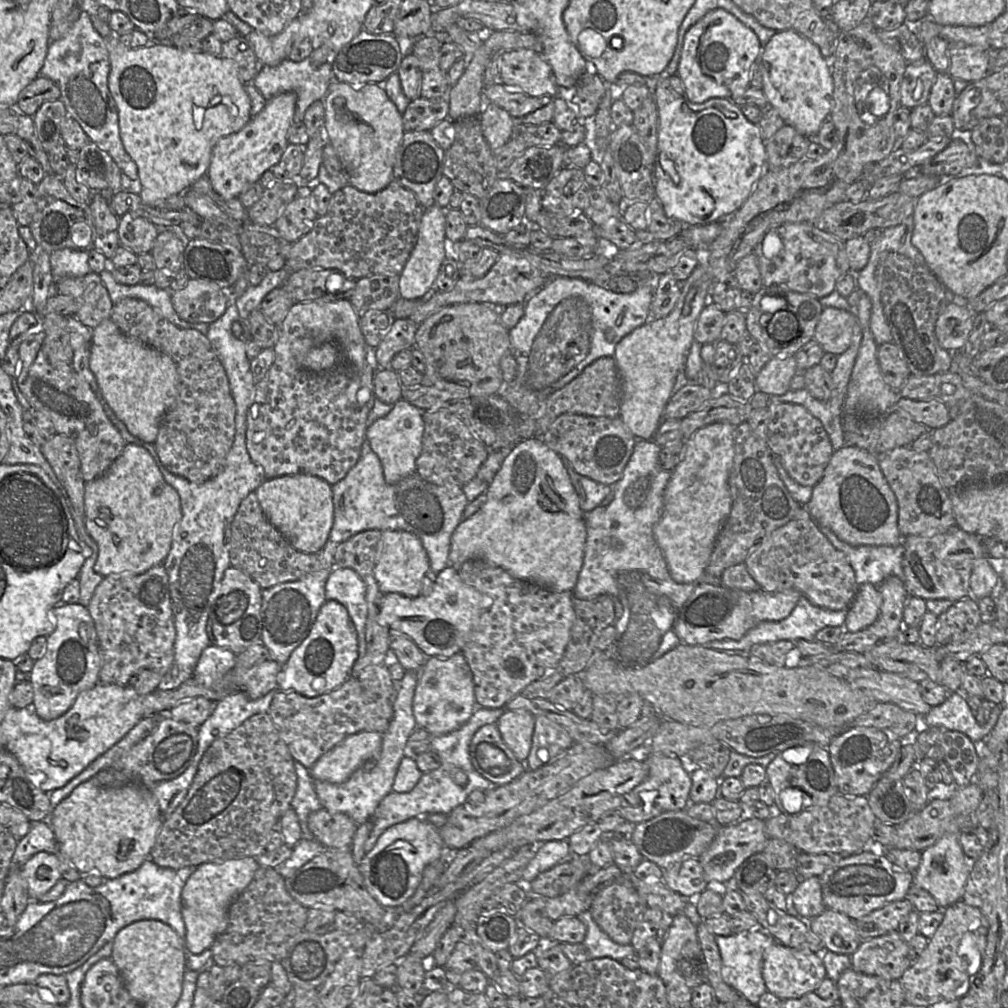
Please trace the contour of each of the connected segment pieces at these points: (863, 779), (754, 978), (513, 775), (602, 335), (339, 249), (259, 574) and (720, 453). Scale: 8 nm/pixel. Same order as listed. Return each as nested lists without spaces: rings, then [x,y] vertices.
[[[872,727],[846,728],[827,746],[834,769],[838,793],[845,796],[866,796],[891,767],[902,748],[901,738],[888,730]]]
[[[759,927],[729,936],[715,936],[715,939],[722,959],[723,980],[743,999],[756,1006],[762,994],[767,991],[762,975],[763,953],[776,940]]]
[[[496,724],[484,725],[475,733],[470,759],[475,770],[495,786],[512,782],[527,769],[505,744]]]
[[[649,273],[647,276],[635,277],[637,288],[635,291],[623,294],[615,293],[605,288],[592,284],[580,278],[567,278],[567,277],[550,277],[548,282],[540,288],[540,290],[525,304],[525,312],[515,327],[509,330],[510,336],[510,350],[517,362],[517,376],[510,383],[504,383],[503,388],[497,393],[500,394],[518,414],[519,419],[521,415],[530,416],[537,412],[541,403],[553,392],[561,389],[575,377],[577,377],[585,367],[590,365],[595,360],[601,357],[613,357],[616,345],[629,333],[639,326],[645,324],[649,319],[649,311],[652,300],[654,298],[656,289],[658,287],[659,279],[662,274]]]
[[[393,179],[386,188],[373,194],[360,191],[351,185],[346,185],[332,195],[332,200],[327,214],[324,216],[318,216],[312,230],[293,243],[284,268],[289,273],[310,268],[336,269],[342,272],[347,278],[354,278],[355,280],[375,274],[400,275],[417,242],[418,230],[424,209],[425,208],[418,201],[416,195],[395,179]]]
[[[251,492],[240,504],[231,527],[230,565],[249,575],[262,589],[297,581],[319,569],[318,553],[295,549],[268,521],[256,492]]]
[[[716,422],[697,430],[686,440],[684,457],[665,488],[663,511],[653,535],[677,583],[696,584],[706,572],[717,537],[731,512],[729,476],[735,455],[735,428]]]

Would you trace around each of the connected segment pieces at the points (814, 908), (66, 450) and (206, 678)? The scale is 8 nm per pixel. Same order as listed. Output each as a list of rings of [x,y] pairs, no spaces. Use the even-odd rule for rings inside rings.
[[[819,877],[800,879],[796,890],[789,896],[797,917],[810,920],[825,909]]]
[[[56,433],[48,438],[40,449],[64,486],[76,513],[84,515],[86,482],[81,474],[81,462],[74,440]]]
[[[210,645],[203,650],[192,677],[205,687],[222,679],[236,663],[236,655],[226,648]]]

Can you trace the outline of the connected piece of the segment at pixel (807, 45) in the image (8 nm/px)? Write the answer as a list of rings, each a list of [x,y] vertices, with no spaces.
[[[789,29],[777,31],[763,47],[760,54],[763,76],[763,92],[785,124],[793,126],[800,134],[815,139],[821,125],[829,119],[833,107],[834,84],[830,63],[821,54],[820,48],[806,36]]]

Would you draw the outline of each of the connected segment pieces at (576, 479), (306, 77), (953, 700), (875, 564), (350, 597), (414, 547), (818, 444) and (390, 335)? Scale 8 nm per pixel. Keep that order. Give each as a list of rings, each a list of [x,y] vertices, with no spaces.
[[[559,455],[559,457],[576,491],[581,510],[588,512],[600,506],[603,499],[611,493],[612,486],[580,475],[573,469],[570,461],[564,455]]]
[[[308,57],[300,62],[285,59],[277,66],[264,65],[256,74],[252,84],[267,101],[284,92],[295,92],[297,94],[297,102],[293,123],[298,123],[303,120],[307,109],[312,103],[324,98],[330,84],[334,81],[336,81],[336,78],[331,63],[326,62],[320,66],[313,66],[310,57]]]
[[[949,693],[946,700],[942,704],[932,707],[931,710],[925,716],[923,716],[923,719],[924,724],[929,727],[940,727],[948,731],[957,731],[963,733],[973,743],[977,743],[979,741],[985,742],[985,739],[995,727],[1002,709],[1002,705],[994,706],[988,722],[984,725],[980,725],[977,723],[973,712],[962,695],[958,693]]]
[[[818,523],[817,527],[837,550],[845,554],[855,572],[856,582],[859,586],[865,583],[879,585],[889,576],[896,576],[904,582],[903,544],[897,546],[853,546],[839,539],[827,527]]]
[[[335,567],[326,583],[326,600],[337,601],[348,610],[357,631],[358,656],[365,656],[368,605],[363,579],[353,569]]]
[[[381,531],[374,576],[383,594],[399,593],[416,598],[421,595],[424,577],[430,571],[428,554],[421,540],[407,531]]]
[[[771,403],[767,445],[773,454],[780,457],[788,475],[802,486],[814,487],[823,477],[834,453],[830,438],[822,423],[802,405],[794,403]]]
[[[410,318],[393,321],[381,343],[374,349],[378,369],[390,367],[390,362],[397,353],[415,345],[418,326]]]

